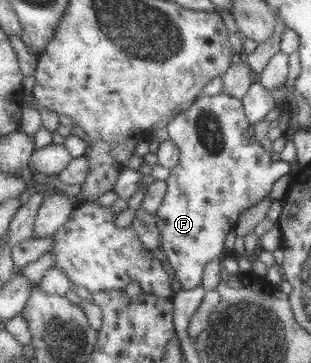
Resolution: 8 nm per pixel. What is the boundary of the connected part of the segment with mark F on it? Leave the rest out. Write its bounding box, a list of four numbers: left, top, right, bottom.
[155,92,292,291]

